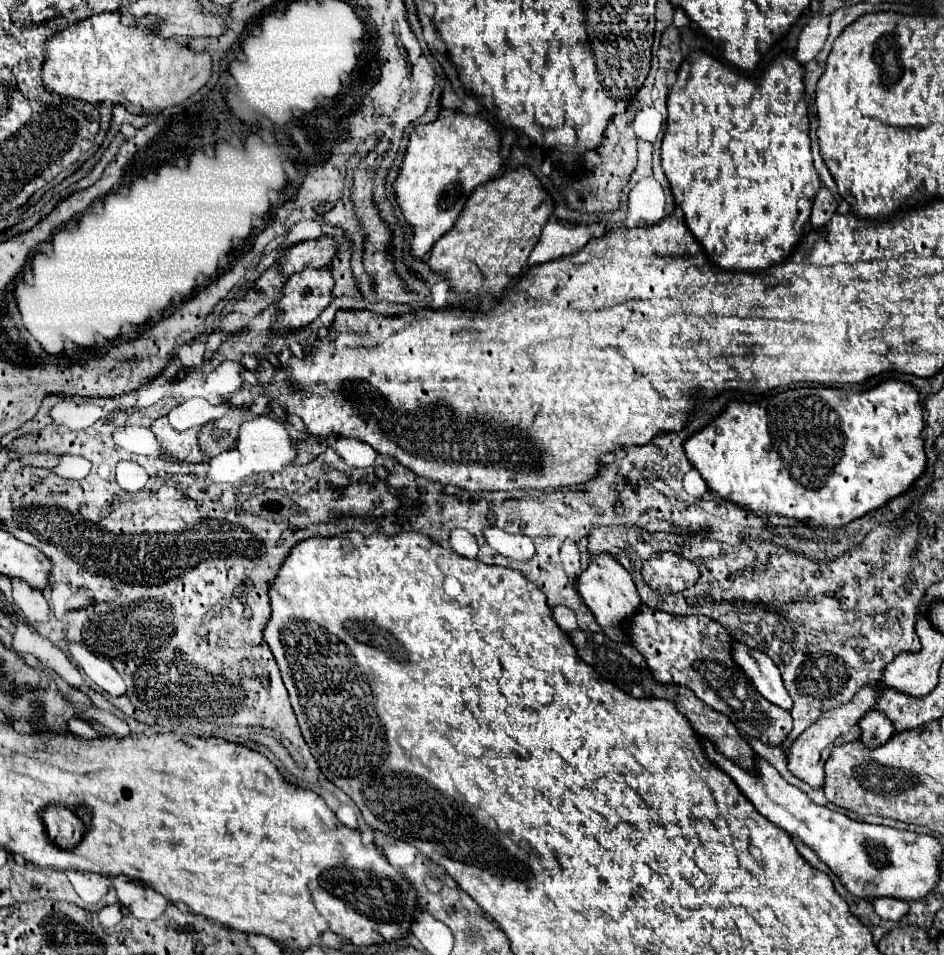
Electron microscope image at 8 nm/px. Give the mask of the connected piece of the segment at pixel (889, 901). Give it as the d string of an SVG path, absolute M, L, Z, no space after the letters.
M879 897L873 899L873 909L881 919L889 919L889 921L899 921L905 913L907 913L907 903L899 901L895 897Z

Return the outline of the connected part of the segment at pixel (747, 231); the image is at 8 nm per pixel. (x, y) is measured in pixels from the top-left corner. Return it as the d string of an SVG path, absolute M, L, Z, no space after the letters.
M693 51L679 67L677 81L669 89L667 95L667 129L663 133L661 141L661 167L663 173L667 175L671 183L671 191L675 197L675 203L683 209L685 223L693 237L703 245L707 257L711 257L711 263L719 265L721 269L727 271L759 271L767 269L771 265L777 265L779 261L785 261L799 239L803 237L803 225L809 221L811 215L811 205L813 199L821 187L819 175L813 167L813 157L811 157L811 139L809 139L809 117L807 117L807 103L803 95L803 77L805 69L803 65L787 53L777 55L765 69L759 73L735 73L733 67L717 61L705 51Z

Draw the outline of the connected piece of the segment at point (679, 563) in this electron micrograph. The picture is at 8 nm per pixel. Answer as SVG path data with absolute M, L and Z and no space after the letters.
M661 551L651 555L651 559L643 561L641 567L643 581L661 593L677 593L693 587L699 579L699 567L681 557L679 553Z

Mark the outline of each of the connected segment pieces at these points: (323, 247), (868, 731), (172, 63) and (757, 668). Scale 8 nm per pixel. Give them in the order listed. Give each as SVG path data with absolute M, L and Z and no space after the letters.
M317 237L285 249L285 253L279 259L279 265L283 267L283 273L289 277L307 267L315 269L327 267L335 255L337 255L337 241L333 237Z
M873 709L873 711L869 711L863 717L861 731L863 731L861 733L861 741L865 745L875 747L875 745L883 745L895 733L895 725L893 725L893 721L885 713Z
M99 13L81 21L79 25L67 27L65 31L51 37L51 43L47 43L47 57L43 65L45 87L63 97L83 99L93 105L113 101L125 105L127 111L137 115L147 115L183 103L209 81L211 55L207 51L193 51L189 45L177 43L175 39L159 37L153 33L155 21L155 15L145 15L139 17L137 25L123 25L119 13Z
M731 641L731 657L735 665L741 667L743 673L753 681L761 697L765 697L767 701L771 701L773 705L785 711L791 711L793 701L787 689L783 687L779 669L773 665L773 661L765 653L761 653L759 649L747 647L739 641Z

